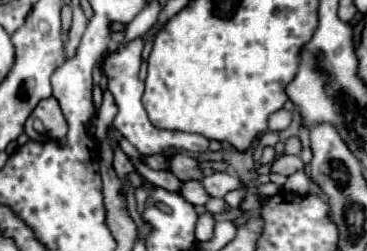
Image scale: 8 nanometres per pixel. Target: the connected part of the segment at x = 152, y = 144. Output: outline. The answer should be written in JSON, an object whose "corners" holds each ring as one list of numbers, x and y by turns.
{"corners":[[136,37,128,43,118,43,116,49,110,49,108,53,104,53,102,59,102,75,108,77,108,91,114,97,114,103,118,107,118,113,112,121,114,129,124,135,142,157,152,157,152,155,166,155,168,151,174,149,182,149,188,153,202,153,204,147,208,147,208,139,204,135,198,133,180,133,180,131,158,131,146,117,146,111,142,107,142,91,144,91,144,83,140,81,138,73,140,73,140,63,142,63,142,47,144,47,144,39]]}

